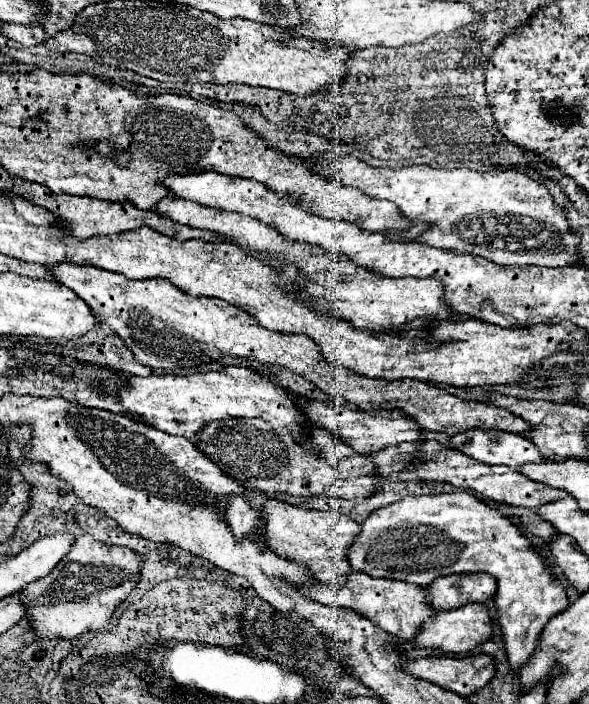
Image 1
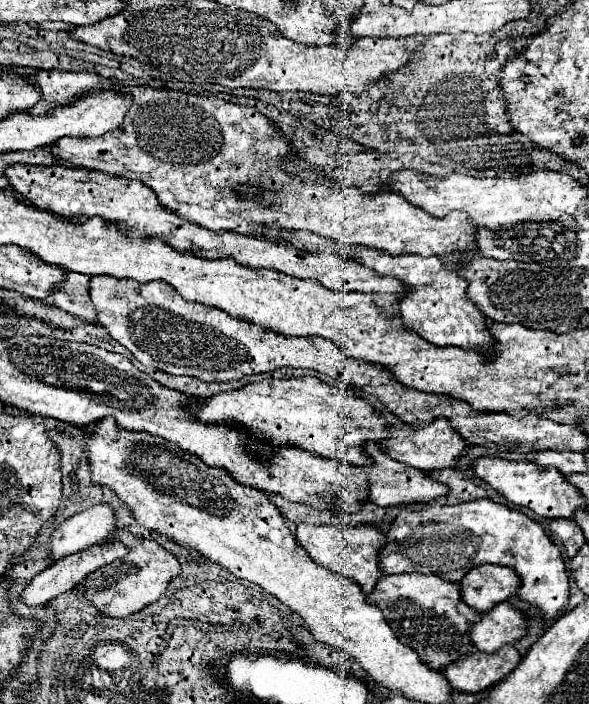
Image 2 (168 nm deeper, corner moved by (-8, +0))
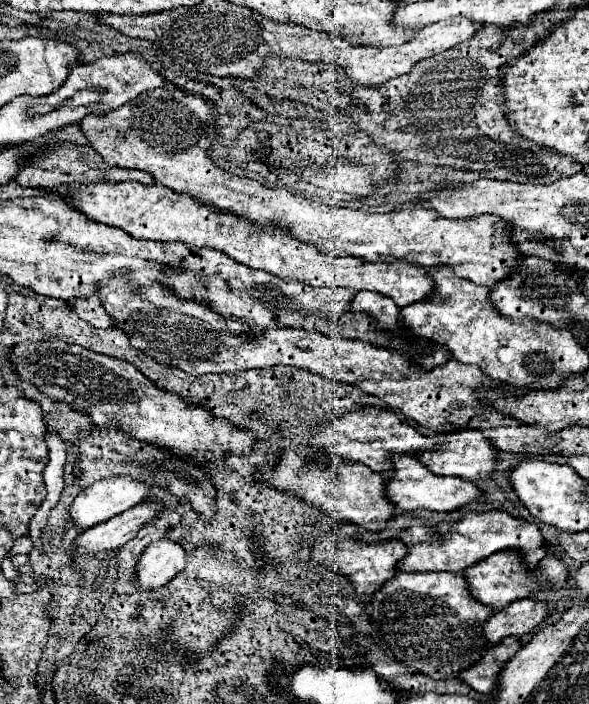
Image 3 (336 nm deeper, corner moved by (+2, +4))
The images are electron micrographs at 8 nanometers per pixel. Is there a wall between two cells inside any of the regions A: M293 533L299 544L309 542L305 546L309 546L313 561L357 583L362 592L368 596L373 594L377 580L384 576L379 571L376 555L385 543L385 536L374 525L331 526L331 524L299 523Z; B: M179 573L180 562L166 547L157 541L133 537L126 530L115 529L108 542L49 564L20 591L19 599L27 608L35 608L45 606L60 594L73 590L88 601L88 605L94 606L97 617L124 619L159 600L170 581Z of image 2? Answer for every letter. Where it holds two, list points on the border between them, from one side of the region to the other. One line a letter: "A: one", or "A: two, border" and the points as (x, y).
A: one
B: two, border (107, 542), (119, 541), (126, 548), (126, 552), (121, 557), (85, 575), (72, 589)

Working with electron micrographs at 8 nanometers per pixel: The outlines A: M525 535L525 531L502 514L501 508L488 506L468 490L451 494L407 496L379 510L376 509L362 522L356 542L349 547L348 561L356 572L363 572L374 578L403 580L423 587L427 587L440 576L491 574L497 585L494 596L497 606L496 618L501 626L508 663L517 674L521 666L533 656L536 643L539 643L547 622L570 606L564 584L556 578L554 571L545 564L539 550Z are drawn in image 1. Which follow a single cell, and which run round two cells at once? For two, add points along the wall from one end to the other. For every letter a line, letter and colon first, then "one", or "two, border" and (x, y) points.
A: one

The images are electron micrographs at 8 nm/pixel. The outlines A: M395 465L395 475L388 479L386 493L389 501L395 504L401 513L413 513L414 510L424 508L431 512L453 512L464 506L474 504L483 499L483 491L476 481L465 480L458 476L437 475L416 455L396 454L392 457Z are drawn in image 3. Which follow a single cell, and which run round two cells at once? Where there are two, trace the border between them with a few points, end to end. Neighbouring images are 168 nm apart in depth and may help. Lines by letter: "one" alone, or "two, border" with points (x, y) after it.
A: one

